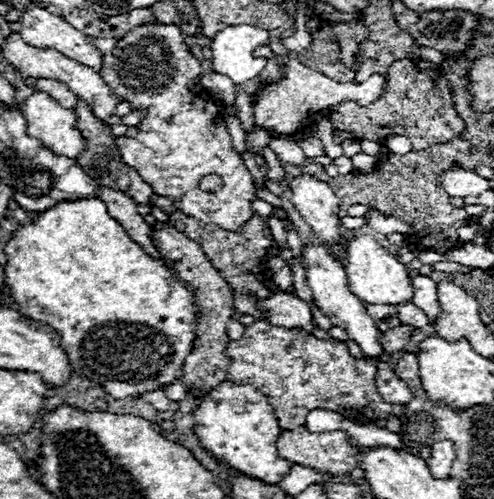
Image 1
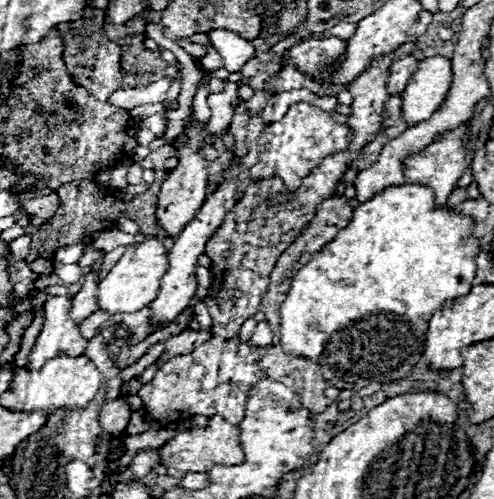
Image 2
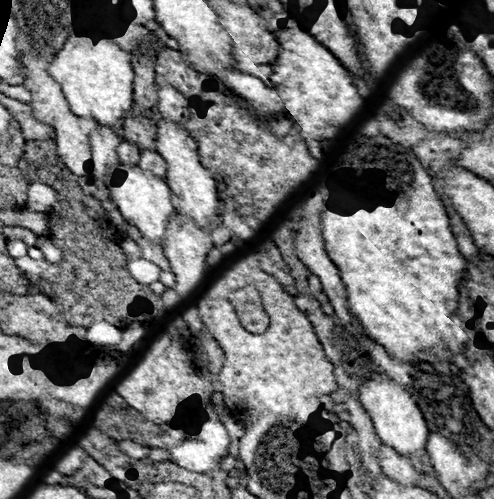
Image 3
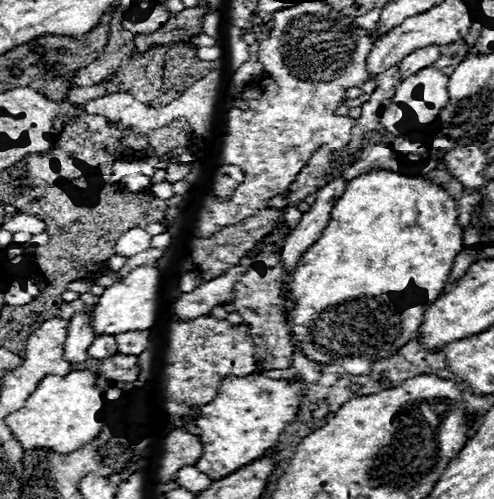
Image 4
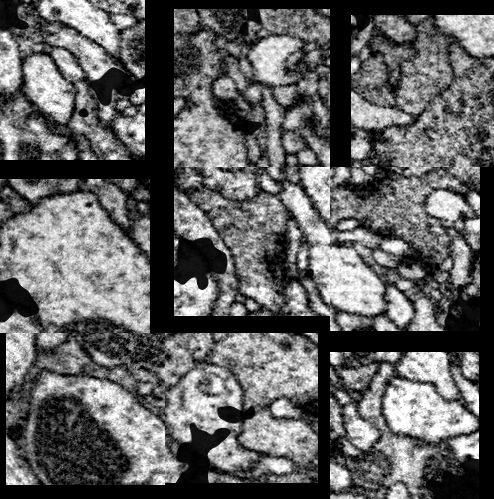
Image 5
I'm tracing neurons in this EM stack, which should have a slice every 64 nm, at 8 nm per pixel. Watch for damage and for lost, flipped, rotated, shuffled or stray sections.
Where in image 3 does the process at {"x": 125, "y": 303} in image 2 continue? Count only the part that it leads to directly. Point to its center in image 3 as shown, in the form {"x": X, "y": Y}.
{"x": 142, "y": 197}

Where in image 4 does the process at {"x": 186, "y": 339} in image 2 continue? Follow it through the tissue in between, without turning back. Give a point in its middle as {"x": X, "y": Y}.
{"x": 188, "y": 307}

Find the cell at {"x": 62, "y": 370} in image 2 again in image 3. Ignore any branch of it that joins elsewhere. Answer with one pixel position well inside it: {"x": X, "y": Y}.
{"x": 96, "y": 77}

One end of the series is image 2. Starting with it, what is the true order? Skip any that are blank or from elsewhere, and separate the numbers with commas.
2, 5, 1, 4, 3

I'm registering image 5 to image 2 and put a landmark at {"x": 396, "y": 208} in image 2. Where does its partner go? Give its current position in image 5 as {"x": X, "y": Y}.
{"x": 82, "y": 220}

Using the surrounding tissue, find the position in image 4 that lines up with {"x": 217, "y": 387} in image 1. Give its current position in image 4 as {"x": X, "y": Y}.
{"x": 261, "y": 379}

